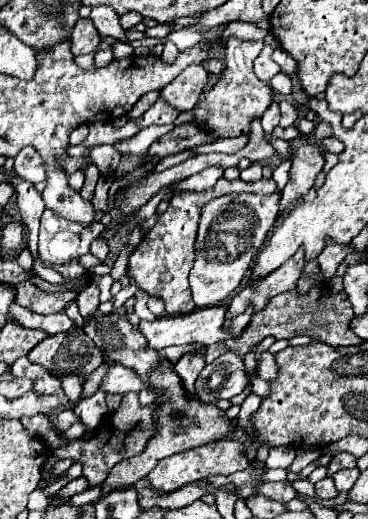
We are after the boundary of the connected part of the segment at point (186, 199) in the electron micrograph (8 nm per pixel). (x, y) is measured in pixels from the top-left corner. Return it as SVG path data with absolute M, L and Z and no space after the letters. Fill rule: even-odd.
M220 178L213 188L205 192L179 192L169 200L169 208L159 216L157 224L143 236L141 244L131 252L129 256L129 268L133 278L137 280L137 286L143 288L147 294L157 296L165 302L167 314L189 314L193 312L195 304L191 300L189 290L189 270L195 260L195 236L197 236L197 222L199 214L205 204L209 204L213 198L232 193L275 194L279 188L275 180L261 178L255 182L243 182L241 179L227 180Z

